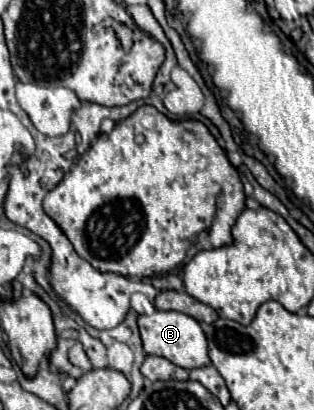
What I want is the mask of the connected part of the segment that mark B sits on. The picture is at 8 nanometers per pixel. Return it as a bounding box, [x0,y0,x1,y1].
[137,311,209,369]

